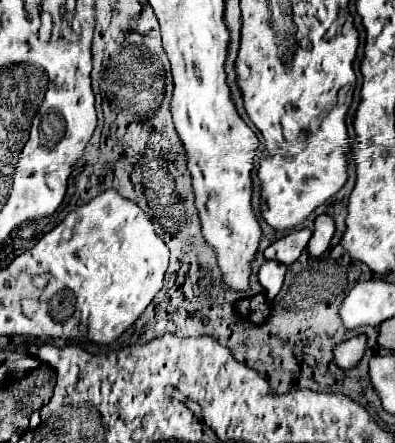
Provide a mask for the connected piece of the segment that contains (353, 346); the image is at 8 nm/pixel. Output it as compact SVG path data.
M366 335L350 337L342 343L334 345L334 363L342 369L352 369L364 355L366 349Z

